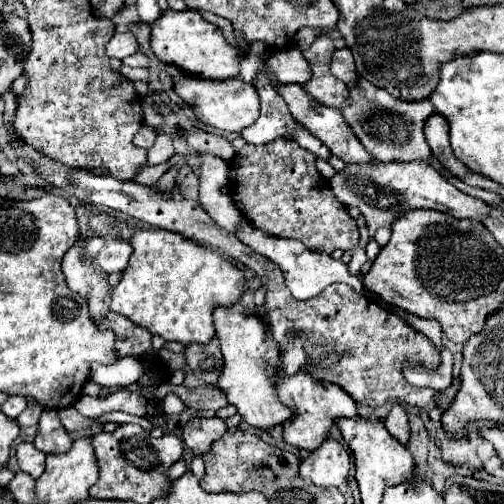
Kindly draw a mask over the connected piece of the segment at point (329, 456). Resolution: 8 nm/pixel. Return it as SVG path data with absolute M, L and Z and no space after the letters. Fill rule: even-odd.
M325 439L319 449L311 451L309 457L301 461L299 473L301 477L311 479L315 485L339 487L341 483L345 483L349 467L351 459L347 449L335 439Z

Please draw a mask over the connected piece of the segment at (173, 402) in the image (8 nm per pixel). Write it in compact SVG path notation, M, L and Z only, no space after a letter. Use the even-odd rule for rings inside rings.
M167 393L167 397L163 399L163 411L167 415L177 415L177 413L183 411L183 407L185 407L183 401L175 393Z

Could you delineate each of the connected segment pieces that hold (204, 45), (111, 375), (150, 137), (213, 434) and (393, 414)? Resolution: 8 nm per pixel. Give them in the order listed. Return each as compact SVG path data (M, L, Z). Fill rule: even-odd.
M163 11L151 25L151 51L167 65L205 79L231 79L239 75L239 55L225 41L221 29L201 17L199 11Z
M133 355L117 359L113 365L95 365L91 371L91 381L107 387L125 389L131 383L137 383L147 373L147 367Z
M143 125L143 127L139 129L139 133L137 133L135 137L133 137L133 143L135 143L137 147L143 147L143 149L149 149L149 147L153 145L155 137L157 137L155 129L153 129L153 127L149 127L149 125Z
M191 417L187 421L187 425L183 427L183 441L195 455L201 455L225 431L227 431L227 427L225 427L223 419L219 419L219 417L213 417L213 419Z
M393 405L389 415L385 417L385 427L387 431L403 445L407 445L409 441L409 425L407 425L407 417L405 417L405 409L401 405Z

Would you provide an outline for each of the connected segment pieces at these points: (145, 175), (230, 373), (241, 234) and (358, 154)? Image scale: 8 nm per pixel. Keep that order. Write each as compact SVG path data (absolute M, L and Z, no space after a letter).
M157 165L157 167L143 167L143 171L133 179L135 183L141 183L141 185L155 185L155 181L167 171L167 165Z
M235 305L231 309L221 307L213 313L213 319L225 361L217 385L227 393L229 403L237 407L237 411L249 425L259 429L269 429L273 425L281 425L287 419L291 419L293 411L279 401L271 381L271 375L275 373L275 369L279 369L281 361L279 361L279 349L275 345L265 345L267 339L265 323L257 315L245 315L241 305Z
M243 219L237 225L235 235L245 245L249 245L253 251L257 251L259 255L263 255L263 257L271 259L273 263L277 263L279 269L283 271L283 277L285 277L285 283L287 283L289 291L293 293L293 297L297 297L301 301L305 301L309 297L317 297L317 293L321 293L327 285L333 285L333 283L347 283L355 291L363 291L361 279L357 275L351 275L349 269L347 269L347 265L343 261L335 261L331 255L311 251L301 241L283 239L283 237L279 239L279 237L273 237L273 235L265 235L265 233L261 233L261 229L257 229L255 225L251 225L247 219Z
M293 83L293 85L277 85L277 91L281 93L281 97L285 99L285 103L289 105L291 115L305 127L309 129L317 139L323 141L323 145L337 157L341 157L343 161L353 161L353 163L369 163L371 155L365 151L365 147L361 145L361 141L357 141L353 129L349 129L347 121L343 119L343 113L337 109L329 109L319 105L317 101L313 101L301 85Z

